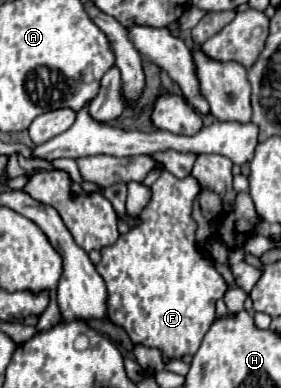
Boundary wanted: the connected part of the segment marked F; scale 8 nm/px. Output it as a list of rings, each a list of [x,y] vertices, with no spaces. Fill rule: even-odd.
[[[163,171],[151,185],[151,199],[137,215],[137,223],[113,245],[101,249],[99,275],[107,283],[107,315],[121,325],[133,343],[159,349],[169,359],[193,355],[215,321],[215,303],[223,299],[227,283],[197,241],[193,205],[199,195],[195,177],[177,179]]]

